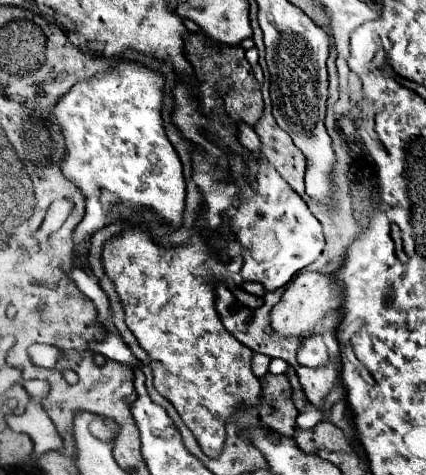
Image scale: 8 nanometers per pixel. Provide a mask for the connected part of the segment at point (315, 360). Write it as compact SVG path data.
M308 335L308 337L304 337L300 341L296 357L298 357L298 363L306 365L306 367L326 365L328 351L326 351L326 345L322 341L322 335Z

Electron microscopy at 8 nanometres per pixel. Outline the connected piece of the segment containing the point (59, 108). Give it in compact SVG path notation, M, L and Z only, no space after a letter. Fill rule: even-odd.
M118 61L112 69L108 69L108 71L104 71L104 73L100 73L100 75L94 75L92 79L86 79L86 81L80 81L80 83L76 83L58 103L56 103L56 107L54 107L54 111L50 113L50 119L52 121L56 121L58 125L60 125L60 129L62 129L62 133L64 133L64 139L66 139L66 149L68 149L68 155L66 155L66 159L62 161L62 173L70 179L70 181L74 181L78 187L80 187L80 191L86 195L86 215L84 215L84 219L80 221L80 225L76 227L76 231L74 231L74 239L76 239L76 245L78 245L78 249L86 243L86 245L90 245L90 237L98 231L98 229L102 229L102 227L106 227L106 225L110 225L110 223L114 223L114 221L118 221L120 217L132 217L134 213L138 213L138 211L142 211L144 207L148 207L148 211L152 211L162 223L166 223L170 229L178 229L180 225L182 225L182 213L184 213L184 197L186 197L186 185L184 185L184 175L182 175L182 163L180 163L180 159L178 159L178 153L174 151L174 147L172 147L172 143L168 141L168 137L166 137L166 131L164 131L164 125L162 125L162 91L164 91L164 83L166 83L166 77L160 73L160 71L156 71L156 69L150 69L150 67L146 67L146 65L142 65L142 63L138 63L138 61ZM102 189L108 189L108 191L112 191L112 193L116 193L120 199L126 199L126 201L122 201L122 205L120 205L120 209L114 209L114 211L110 211L110 213L104 213L102 211L102 203L100 203L100 195L102 195Z

